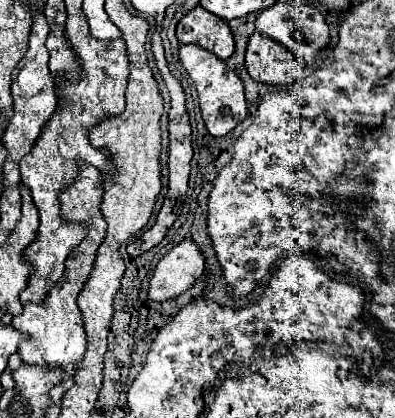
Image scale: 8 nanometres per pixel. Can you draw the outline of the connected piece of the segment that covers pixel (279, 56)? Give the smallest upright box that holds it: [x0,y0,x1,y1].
[246,33,304,85]

